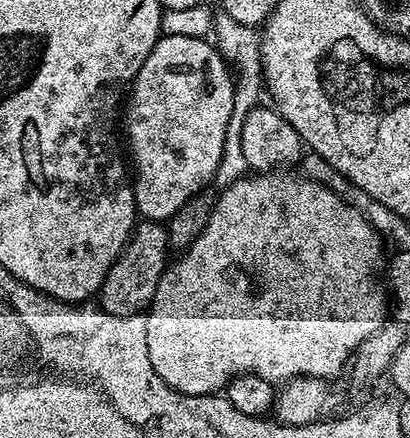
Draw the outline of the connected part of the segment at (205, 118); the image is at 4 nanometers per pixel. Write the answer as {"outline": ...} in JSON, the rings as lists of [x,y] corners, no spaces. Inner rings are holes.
{"outline":[[[163,35],[153,53],[145,57],[145,65],[141,65],[137,77],[132,81],[125,103],[125,143],[131,146],[129,159],[135,174],[135,210],[144,220],[170,221],[183,205],[206,188],[203,187],[206,183],[214,180],[230,123],[232,88],[231,67],[219,54],[215,43],[207,39]]]}

